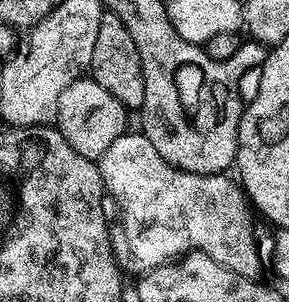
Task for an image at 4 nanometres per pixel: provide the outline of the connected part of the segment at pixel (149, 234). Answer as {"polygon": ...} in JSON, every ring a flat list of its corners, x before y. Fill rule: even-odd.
{"polygon":[[127,133,121,135,112,143,110,148,103,153,101,159,97,160,98,172,102,174,102,186,112,198,118,202,118,211,122,214,122,243,126,247,119,246,116,251,118,266,123,272,138,271,137,273,145,273,151,271,154,267,159,267,162,263,173,261,191,251,203,251,208,257,212,257,212,261,216,261,222,267,232,269,232,273,243,275,246,279,257,280,258,275,262,271,262,263,258,257,258,245,254,241,254,227,250,221,251,212,248,208,247,200,243,192,239,190,233,182,232,184,226,180,225,174,220,175,197,175,196,173,188,173,176,169,172,165,168,165,168,161,164,161,164,157,160,157,160,153,156,153,156,148,152,145,152,141,148,141,148,137,141,133]]}

